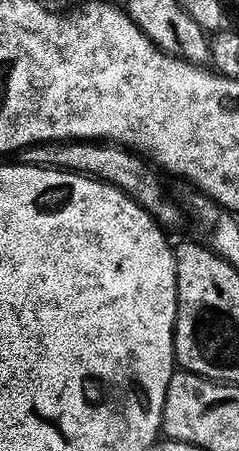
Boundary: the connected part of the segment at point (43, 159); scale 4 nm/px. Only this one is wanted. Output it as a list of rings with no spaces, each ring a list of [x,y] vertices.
[[[45,142],[41,146],[28,146],[25,150],[22,150],[19,155],[19,162],[20,165],[30,166],[31,168],[66,170],[68,174],[83,174],[87,178],[94,178],[100,182],[111,184],[123,192],[127,192],[163,228],[177,226],[181,222],[180,208],[165,195],[164,188],[157,183],[154,172],[149,168],[150,163],[142,155],[127,150],[123,146],[115,146],[107,142]]]

